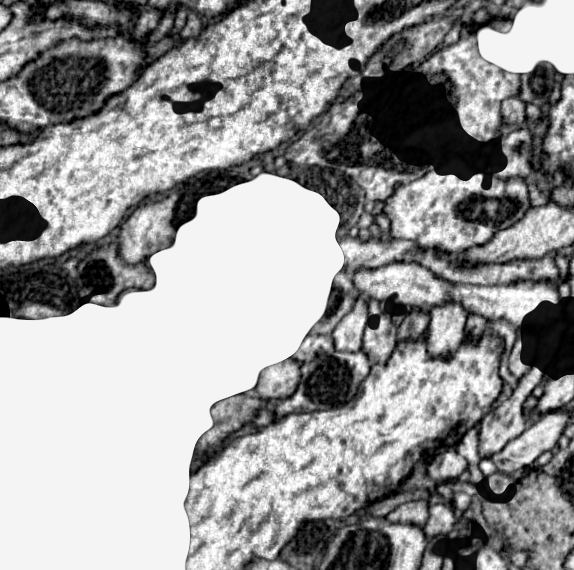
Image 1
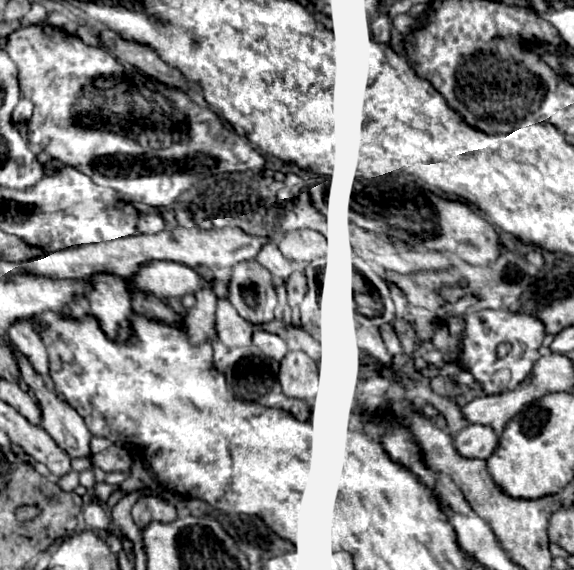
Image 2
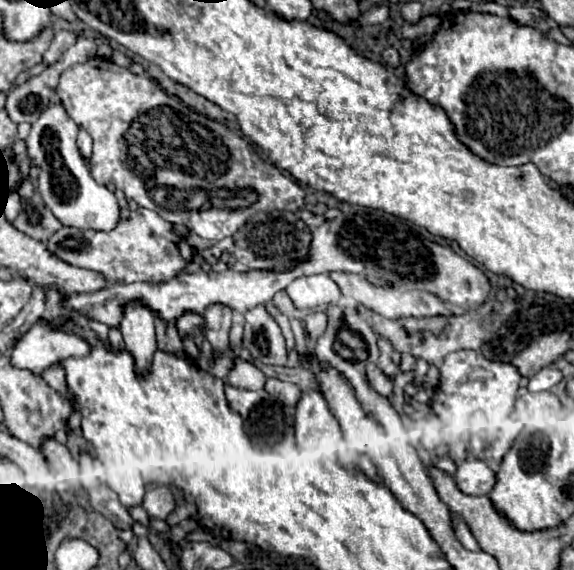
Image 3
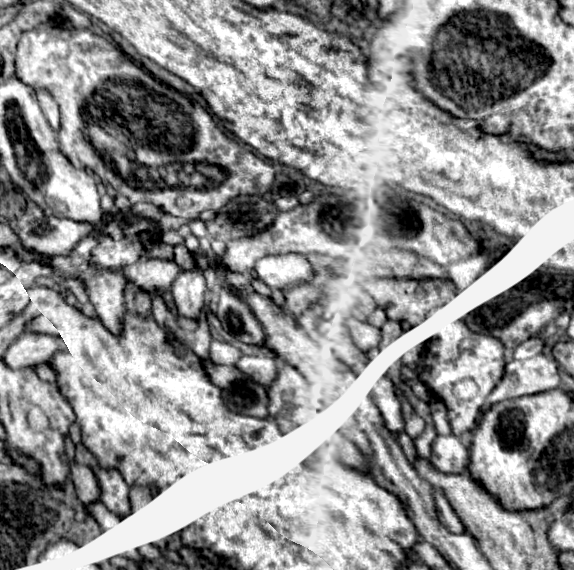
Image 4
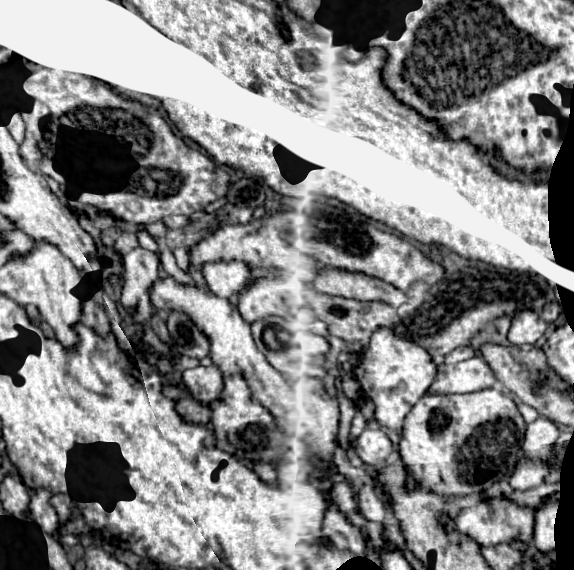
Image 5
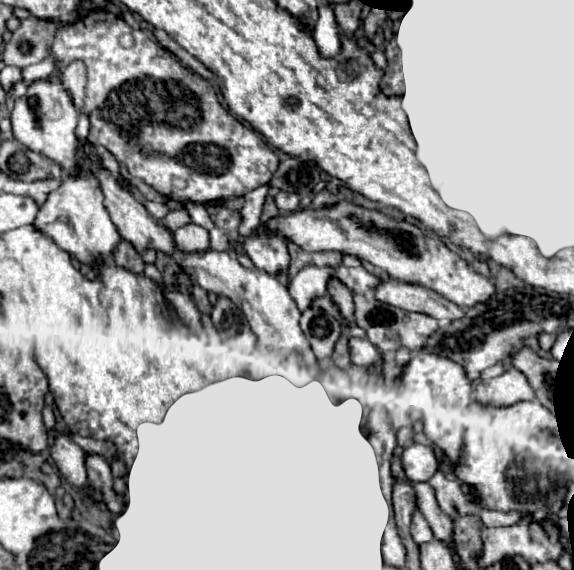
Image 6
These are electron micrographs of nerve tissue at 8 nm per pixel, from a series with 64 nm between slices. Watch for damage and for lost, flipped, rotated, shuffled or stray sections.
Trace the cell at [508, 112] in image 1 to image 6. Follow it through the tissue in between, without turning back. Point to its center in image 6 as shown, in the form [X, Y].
[74, 77]

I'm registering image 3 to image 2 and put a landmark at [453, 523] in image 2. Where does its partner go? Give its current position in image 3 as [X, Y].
[459, 561]

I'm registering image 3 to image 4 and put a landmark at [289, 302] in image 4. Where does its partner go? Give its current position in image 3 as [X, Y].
[313, 325]

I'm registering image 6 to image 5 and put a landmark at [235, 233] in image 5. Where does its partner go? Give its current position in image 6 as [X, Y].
[285, 215]

